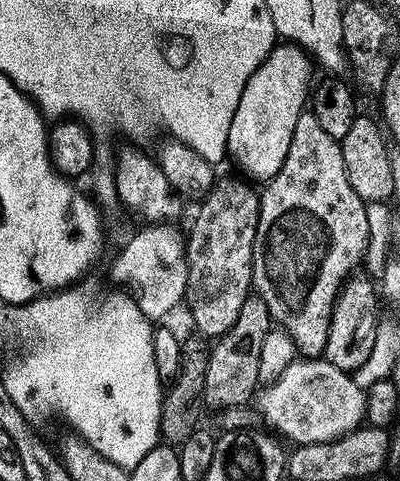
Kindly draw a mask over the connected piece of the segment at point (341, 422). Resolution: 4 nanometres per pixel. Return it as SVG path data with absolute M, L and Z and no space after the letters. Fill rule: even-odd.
M297 358L279 380L266 385L256 395L255 403L270 429L283 434L294 445L306 446L327 443L360 429L366 421L367 398L364 387L357 385L350 373L339 370L324 358Z

